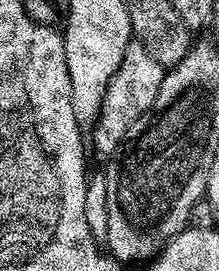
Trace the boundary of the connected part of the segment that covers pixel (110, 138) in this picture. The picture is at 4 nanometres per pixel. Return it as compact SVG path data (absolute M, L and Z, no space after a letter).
M131 43L112 82L109 83L101 114L92 130L94 144L100 153L112 156L118 151L134 119L143 116L155 104L156 94L160 94L160 82L164 82L166 74L167 69L160 62L156 62L156 58L152 58L144 45Z

